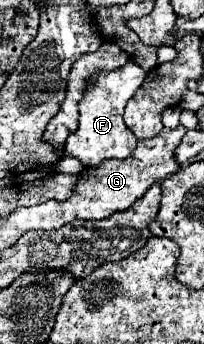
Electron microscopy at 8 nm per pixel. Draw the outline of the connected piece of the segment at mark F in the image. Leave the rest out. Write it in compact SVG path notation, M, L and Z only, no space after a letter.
M129 61L125 67L101 73L93 81L89 81L83 101L79 103L79 129L75 131L75 135L69 135L65 143L65 155L77 157L85 167L97 167L101 161L111 157L127 159L135 151L137 137L123 123L123 109L127 101L135 95L135 91L141 87L143 79L145 71L135 61Z

